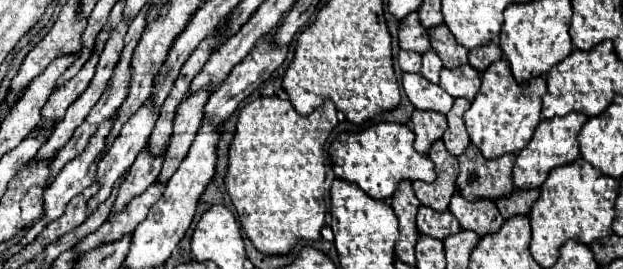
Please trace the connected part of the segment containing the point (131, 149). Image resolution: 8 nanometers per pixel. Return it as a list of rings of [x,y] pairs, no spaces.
[[[150,98],[150,100],[146,100],[146,102],[136,110],[136,114],[122,126],[118,138],[114,140],[114,144],[110,146],[110,150],[104,154],[104,158],[98,162],[96,182],[100,182],[100,190],[98,190],[98,194],[96,194],[94,198],[90,198],[90,202],[88,202],[88,210],[90,210],[90,212],[96,210],[98,204],[102,204],[102,202],[110,196],[110,190],[112,190],[114,182],[134,164],[138,152],[144,148],[144,144],[148,142],[148,138],[150,138],[150,134],[152,134],[152,128],[154,128],[154,122],[156,122],[156,120],[158,120],[158,108],[152,104],[152,98]]]

